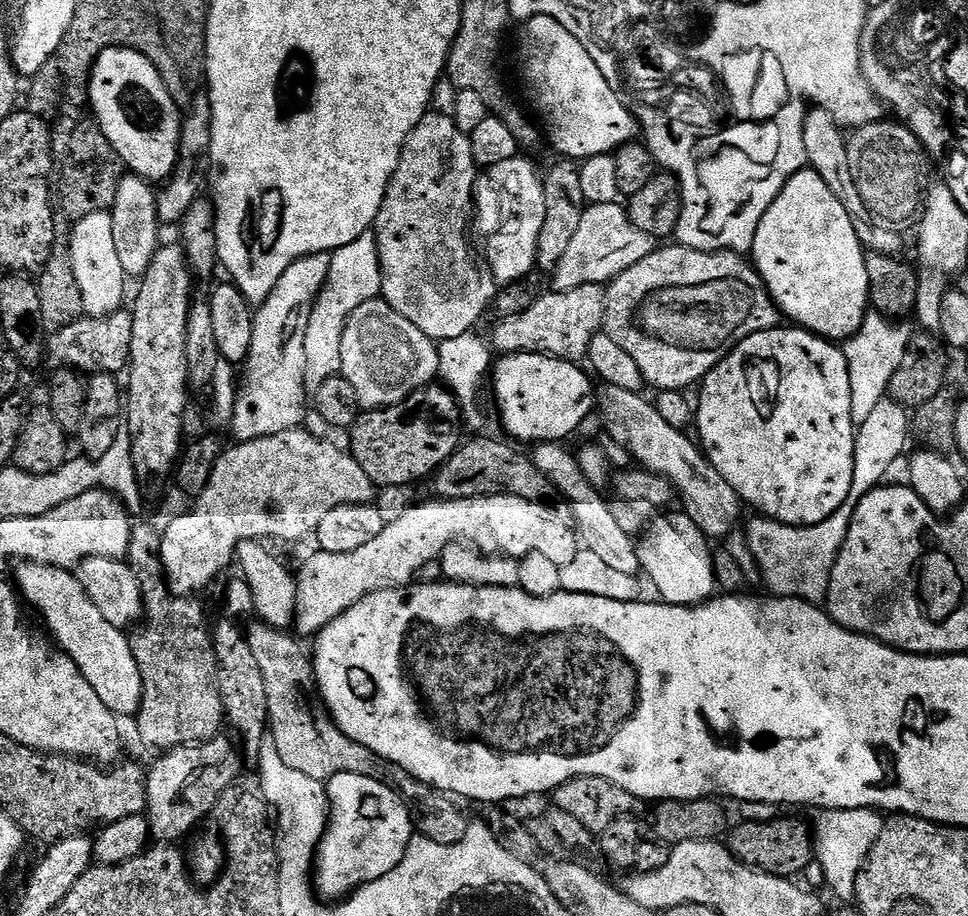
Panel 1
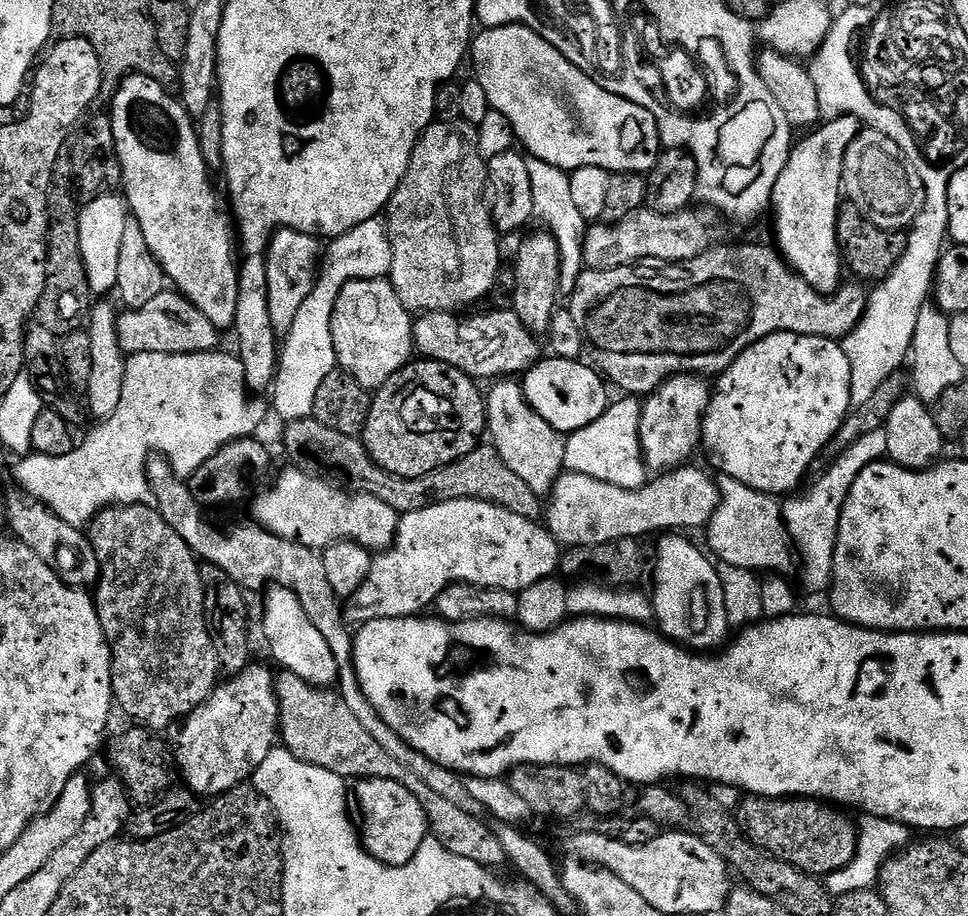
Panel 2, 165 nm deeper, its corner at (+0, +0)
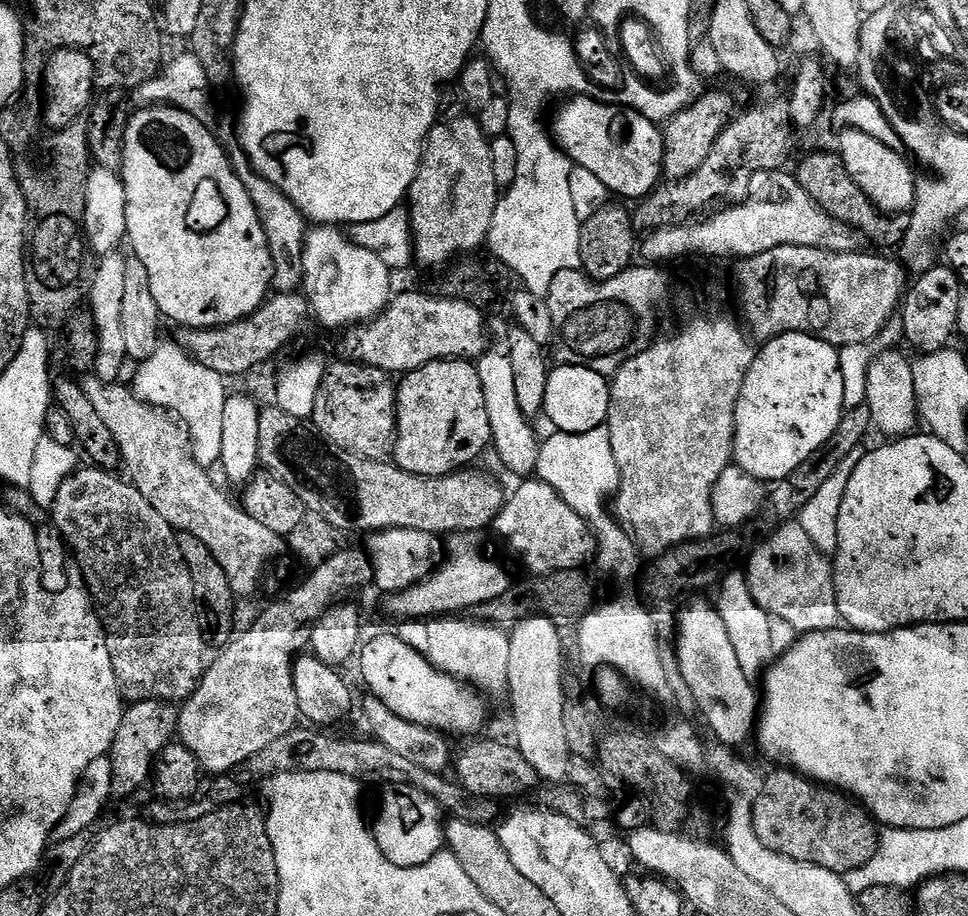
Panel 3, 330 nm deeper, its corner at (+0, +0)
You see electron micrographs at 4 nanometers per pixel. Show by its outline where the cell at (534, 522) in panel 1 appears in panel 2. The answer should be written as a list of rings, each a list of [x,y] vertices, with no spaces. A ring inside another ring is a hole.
[[[451,500],[422,510],[403,513],[396,531],[396,543],[387,552],[377,555],[372,569],[347,601],[342,616],[349,625],[359,626],[378,618],[418,616],[431,609],[438,594],[452,584],[468,584],[471,588],[491,588],[494,592],[515,592],[534,586],[534,582],[555,577],[560,567],[562,546],[543,523],[522,518],[497,504],[481,500]]]

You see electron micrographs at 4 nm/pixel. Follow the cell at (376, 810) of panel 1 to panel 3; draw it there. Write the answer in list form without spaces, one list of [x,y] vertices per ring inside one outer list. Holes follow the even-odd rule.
[[[408,785],[385,787],[380,796],[380,809],[376,812],[376,824],[371,825],[382,854],[394,866],[413,868],[422,866],[434,859],[445,847],[445,821],[440,821],[442,809],[434,798],[428,797],[422,790]]]

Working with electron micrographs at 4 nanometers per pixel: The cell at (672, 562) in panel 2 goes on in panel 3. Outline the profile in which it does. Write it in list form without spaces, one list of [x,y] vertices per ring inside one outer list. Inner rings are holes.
[[[692,598],[688,605],[680,612],[680,621],[676,624],[676,640],[674,639],[674,651],[676,664],[681,667],[682,675],[690,686],[691,693],[699,708],[702,720],[708,723],[710,731],[716,735],[715,739],[723,745],[737,746],[748,735],[753,735],[758,724],[758,688],[746,674],[742,672],[741,663],[738,662],[737,652],[730,642],[729,631],[725,622],[722,622],[722,614],[717,605],[700,600],[704,598]]]

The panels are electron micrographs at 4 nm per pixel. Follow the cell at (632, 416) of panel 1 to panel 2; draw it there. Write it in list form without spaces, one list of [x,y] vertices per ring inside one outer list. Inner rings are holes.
[[[725,475],[719,477],[718,487],[720,504],[706,525],[707,551],[721,564],[755,574],[761,572],[759,568],[768,572],[764,574],[788,574],[784,572],[791,570],[792,560],[794,564],[794,548],[784,524],[781,501]]]

